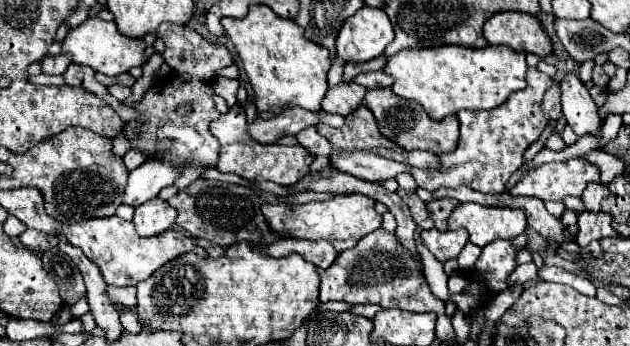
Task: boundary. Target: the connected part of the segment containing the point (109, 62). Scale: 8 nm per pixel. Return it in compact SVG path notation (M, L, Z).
M87 18L83 24L73 28L65 42L63 42L63 52L69 52L73 56L75 64L89 66L95 72L107 74L107 76L119 76L123 72L129 72L133 66L141 66L145 58L145 40L143 38L129 38L117 32L115 22L105 22L101 18Z

